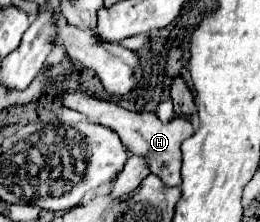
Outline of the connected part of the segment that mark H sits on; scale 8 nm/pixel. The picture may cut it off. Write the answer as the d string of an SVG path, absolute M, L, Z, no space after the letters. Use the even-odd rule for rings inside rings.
M83 92L63 94L63 104L67 108L83 112L83 114L91 116L95 122L115 130L119 134L121 142L131 150L131 154L135 154L139 158L145 158L151 174L159 176L165 184L169 184L169 186L179 186L181 184L181 164L183 164L181 142L189 136L193 136L193 132L195 132L195 128L191 126L191 122L187 118L177 116L169 122L161 122L155 112L131 112L131 110L125 110L125 108L113 104L113 102L87 96Z

